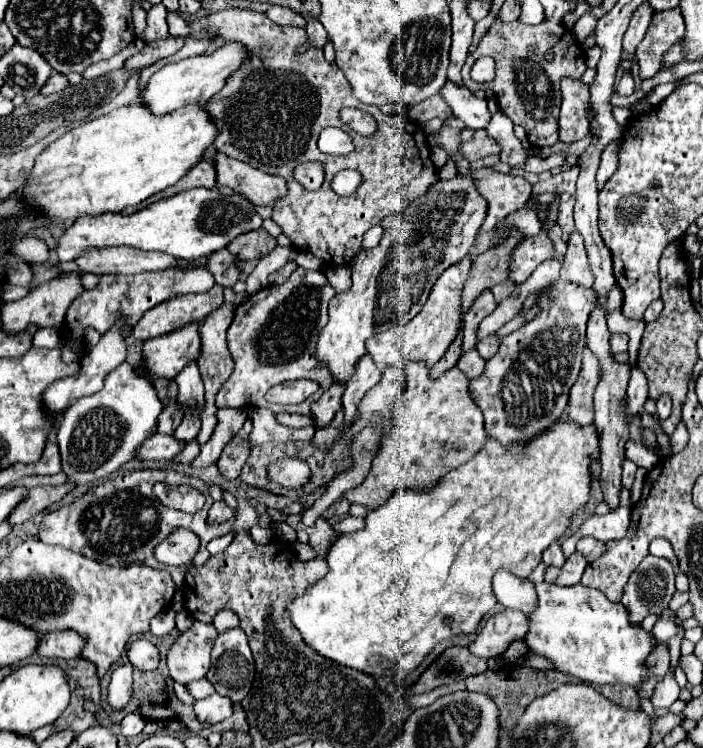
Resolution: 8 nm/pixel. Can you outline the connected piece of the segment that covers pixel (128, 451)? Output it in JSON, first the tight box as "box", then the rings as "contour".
{"box":[58,362,164,484],"contour":[[[128,362],[114,368],[104,388],[94,396],[78,398],[58,424],[58,448],[62,456],[62,470],[68,480],[76,484],[88,484],[92,480],[108,478],[114,470],[134,458],[138,444],[152,436],[158,426],[158,416],[164,410],[154,384],[140,376]]]}

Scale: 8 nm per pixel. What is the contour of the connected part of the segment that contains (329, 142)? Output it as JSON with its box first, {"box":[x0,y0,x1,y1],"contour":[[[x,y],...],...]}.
{"box":[318,126,354,154],"contour":[[[328,126],[328,128],[322,128],[320,132],[318,148],[326,154],[350,154],[354,150],[354,144],[348,132],[344,132],[342,128]]]}

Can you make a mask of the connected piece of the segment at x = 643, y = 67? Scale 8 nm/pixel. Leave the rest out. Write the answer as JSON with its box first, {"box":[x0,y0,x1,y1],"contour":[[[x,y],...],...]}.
{"box":[636,8,684,78],"contour":[[[680,8],[654,12],[650,30],[636,50],[640,78],[652,78],[662,66],[662,54],[684,36],[684,18]]]}

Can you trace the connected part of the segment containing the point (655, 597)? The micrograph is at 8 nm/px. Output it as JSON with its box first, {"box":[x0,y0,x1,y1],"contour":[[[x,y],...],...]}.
{"box":[622,556,676,624],"contour":[[[646,556],[630,574],[624,586],[622,604],[630,612],[630,620],[640,624],[648,614],[660,614],[676,590],[674,564],[668,558]]]}

